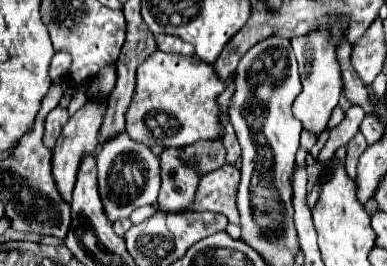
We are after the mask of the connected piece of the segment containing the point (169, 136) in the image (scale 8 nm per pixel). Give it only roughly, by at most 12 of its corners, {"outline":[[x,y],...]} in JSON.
{"outline":[[197,56],[137,68],[127,134],[147,146],[221,140],[225,82]]}

